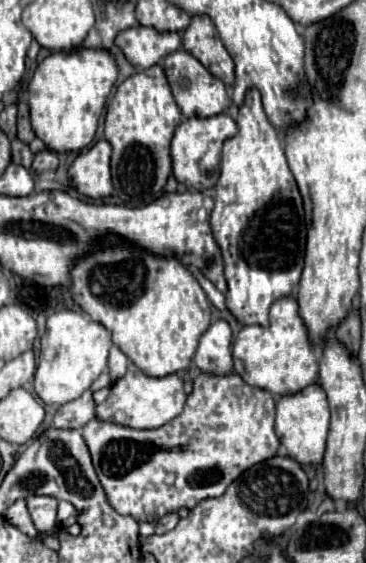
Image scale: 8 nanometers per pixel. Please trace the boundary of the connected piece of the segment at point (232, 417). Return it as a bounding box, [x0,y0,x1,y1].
[83,372,279,524]

